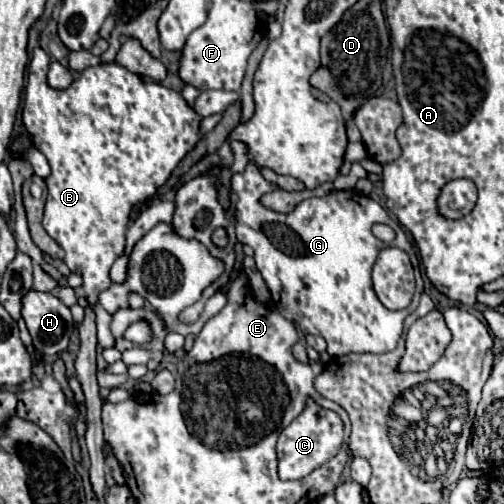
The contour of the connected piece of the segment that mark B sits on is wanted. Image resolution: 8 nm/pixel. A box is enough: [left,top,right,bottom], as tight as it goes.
[23,48,202,348]

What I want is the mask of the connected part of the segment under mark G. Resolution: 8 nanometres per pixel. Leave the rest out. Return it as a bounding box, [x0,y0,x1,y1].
[231,164,423,356]

